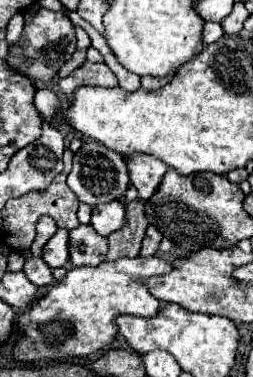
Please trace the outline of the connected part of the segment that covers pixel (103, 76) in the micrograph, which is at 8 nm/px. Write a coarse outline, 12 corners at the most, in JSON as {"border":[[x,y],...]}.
{"border":[[87,62],[59,80],[67,100],[79,86],[117,86],[107,64]]}

